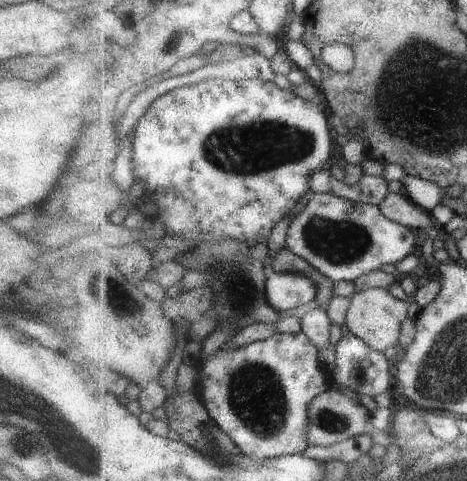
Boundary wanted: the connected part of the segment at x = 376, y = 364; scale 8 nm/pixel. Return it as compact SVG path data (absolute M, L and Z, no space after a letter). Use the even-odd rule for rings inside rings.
M345 332L344 337L337 346L337 363L334 371L335 382L344 384L344 386L355 392L375 398L382 396L390 390L392 384L392 366L388 356L380 350L374 350L370 344L367 344L356 334Z

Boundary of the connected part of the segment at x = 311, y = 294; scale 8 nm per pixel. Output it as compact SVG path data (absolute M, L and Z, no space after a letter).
M274 272L267 281L268 306L278 312L303 310L320 295L318 284L304 274L278 274Z

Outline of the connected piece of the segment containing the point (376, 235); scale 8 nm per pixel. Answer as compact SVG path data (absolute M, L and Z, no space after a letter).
M316 193L290 224L286 246L334 283L355 282L360 276L381 270L384 264L396 265L415 252L417 246L411 232L411 227L388 218L380 205L355 203L334 193Z

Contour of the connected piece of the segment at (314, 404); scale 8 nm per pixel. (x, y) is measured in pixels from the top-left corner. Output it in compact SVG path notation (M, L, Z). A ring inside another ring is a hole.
M336 387L326 390L323 394L317 395L310 401L310 442L312 446L329 447L333 444L354 439L360 434L370 433L373 412L368 410L358 400L350 398L342 390Z

